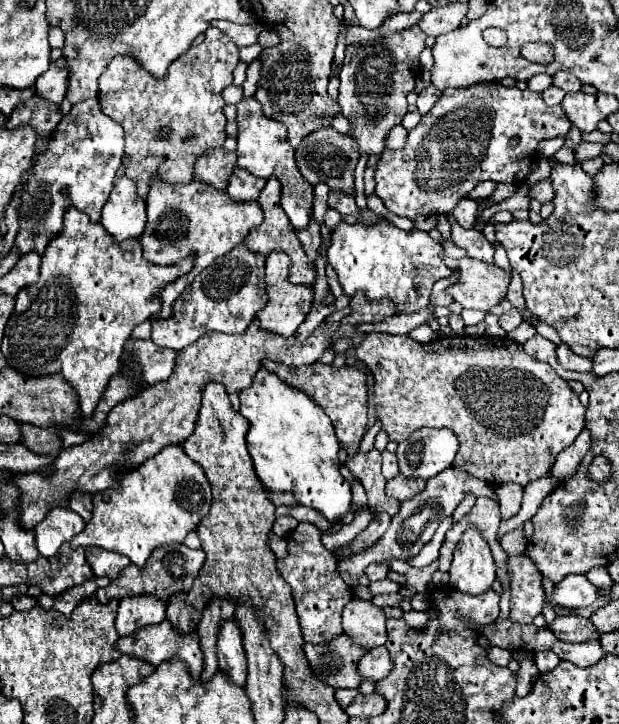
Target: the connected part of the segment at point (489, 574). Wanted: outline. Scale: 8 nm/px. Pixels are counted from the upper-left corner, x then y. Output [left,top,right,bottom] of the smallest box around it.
[450,529,496,595]

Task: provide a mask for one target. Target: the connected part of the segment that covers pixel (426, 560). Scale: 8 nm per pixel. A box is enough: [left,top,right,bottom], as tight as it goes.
[410,516,452,569]

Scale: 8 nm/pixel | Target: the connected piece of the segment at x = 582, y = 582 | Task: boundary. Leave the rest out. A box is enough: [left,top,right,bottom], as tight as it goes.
[544,575,598,609]

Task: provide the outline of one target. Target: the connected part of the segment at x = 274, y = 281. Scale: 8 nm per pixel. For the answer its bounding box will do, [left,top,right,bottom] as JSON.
[258,253,312,337]

